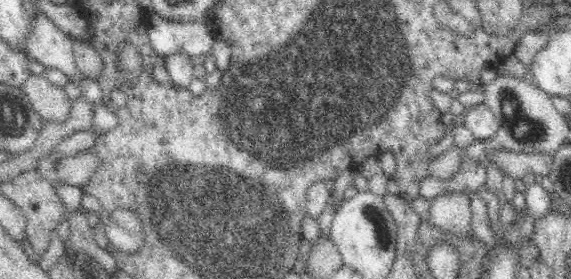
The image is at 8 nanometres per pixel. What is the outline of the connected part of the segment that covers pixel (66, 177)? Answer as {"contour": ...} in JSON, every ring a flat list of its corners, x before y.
{"contour":[[84,150,61,157,55,165,55,174,63,184,81,187,97,167,98,158]]}

